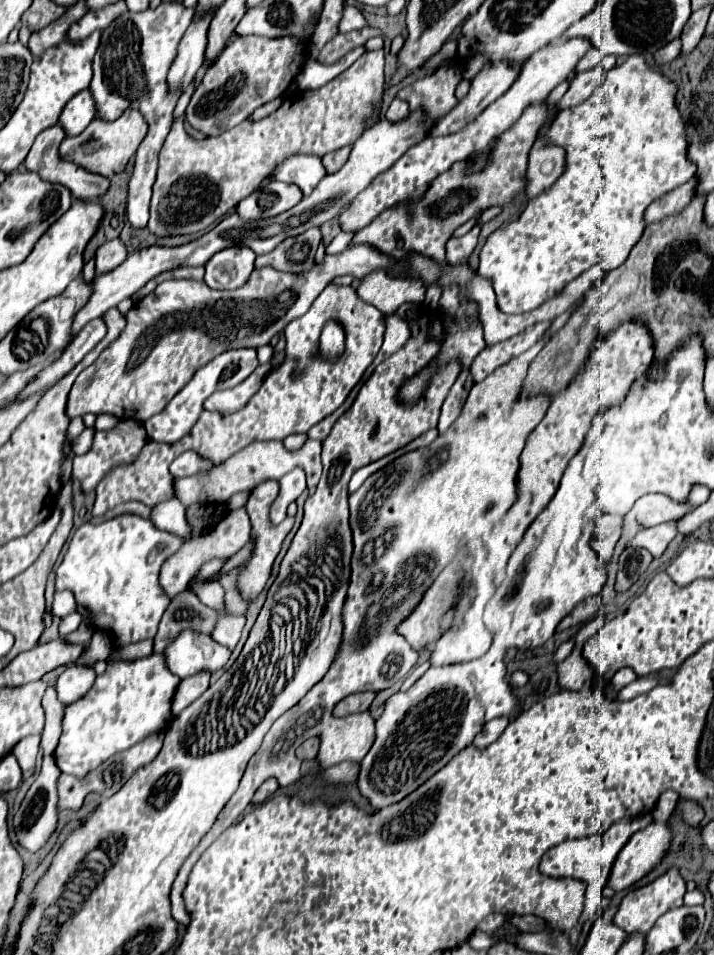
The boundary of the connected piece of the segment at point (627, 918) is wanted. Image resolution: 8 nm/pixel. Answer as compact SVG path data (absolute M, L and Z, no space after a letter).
M670 869L668 873L664 873L662 877L658 877L656 881L652 881L650 885L646 887L640 887L632 893L628 893L622 903L620 903L616 915L612 917L612 923L618 925L620 929L624 929L626 933L646 933L648 929L652 929L654 921L664 915L666 911L674 909L674 907L680 907L682 905L682 897L686 893L686 883L684 879L680 877L678 869Z

